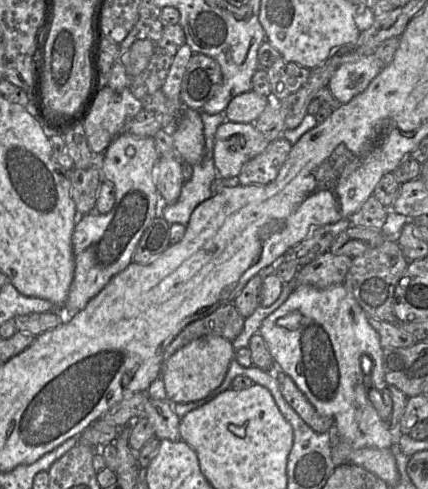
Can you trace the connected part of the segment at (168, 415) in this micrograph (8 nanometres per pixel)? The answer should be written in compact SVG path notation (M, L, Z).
M148 399L143 407L142 415L151 423L155 438L181 441L179 432L180 417L173 411L168 400Z

